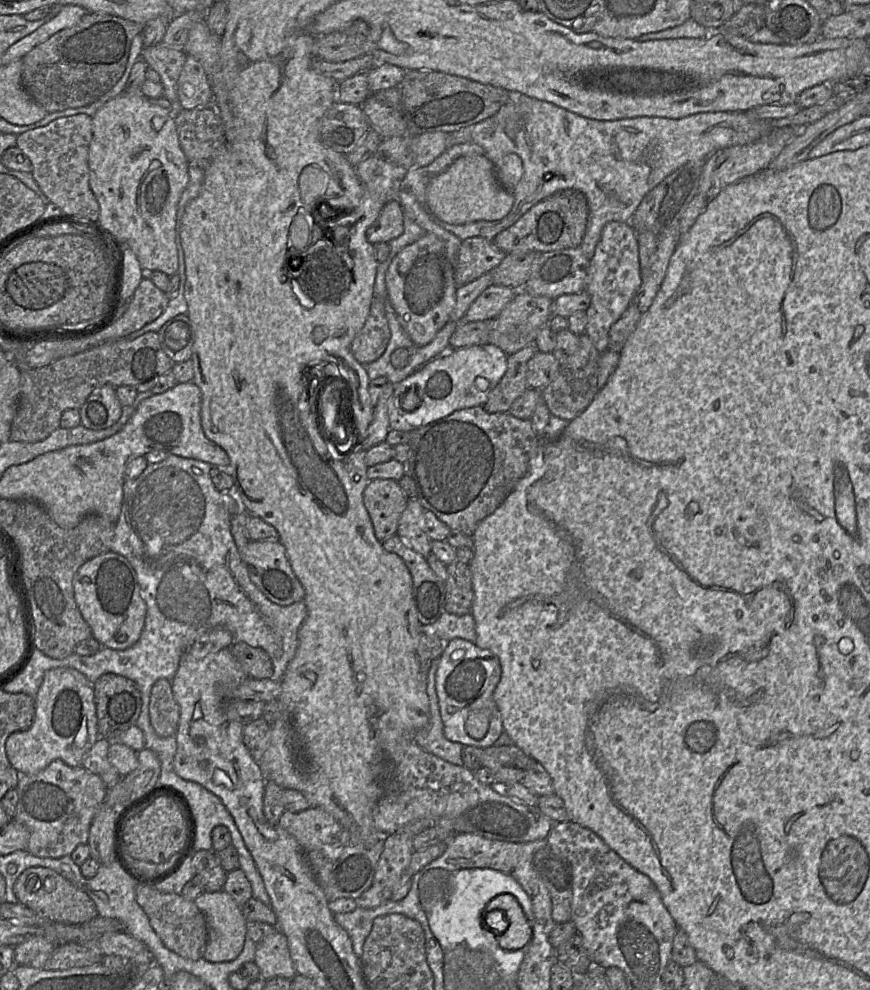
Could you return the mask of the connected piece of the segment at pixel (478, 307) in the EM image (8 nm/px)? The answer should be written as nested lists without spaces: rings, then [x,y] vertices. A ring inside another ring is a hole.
[[[491,285],[485,289],[467,310],[464,322],[475,322],[496,318],[516,296],[518,290]]]

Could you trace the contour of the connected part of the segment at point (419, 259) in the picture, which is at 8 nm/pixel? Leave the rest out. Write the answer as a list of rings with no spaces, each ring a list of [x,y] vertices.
[[[425,233],[419,240],[403,248],[392,260],[386,273],[387,298],[398,321],[414,343],[413,348],[399,348],[391,355],[391,364],[400,369],[407,365],[415,347],[430,343],[437,333],[449,322],[456,304],[458,286],[454,280],[454,268],[449,261],[443,241],[435,234]]]

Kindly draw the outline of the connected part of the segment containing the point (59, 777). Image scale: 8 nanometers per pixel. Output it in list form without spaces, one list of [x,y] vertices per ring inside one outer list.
[[[55,759],[37,774],[19,773],[16,790],[18,803],[12,819],[29,832],[26,850],[37,857],[60,858],[70,855],[78,845],[87,844],[91,822],[104,802],[107,786],[84,767],[71,767]]]

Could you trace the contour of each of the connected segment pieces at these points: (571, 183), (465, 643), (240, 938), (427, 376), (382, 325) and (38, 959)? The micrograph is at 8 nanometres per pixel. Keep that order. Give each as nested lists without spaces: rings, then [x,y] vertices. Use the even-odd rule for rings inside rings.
[[[510,92],[507,101],[491,117],[461,130],[449,133],[448,147],[475,143],[484,149],[484,155],[494,164],[507,154],[517,154],[523,164],[523,176],[513,192],[519,193],[524,215],[543,199],[565,189],[576,189],[585,194],[590,219],[580,245],[591,259],[601,239],[603,228],[612,221],[630,223],[643,198],[667,176],[690,161],[707,160],[713,153],[731,146],[756,142],[773,130],[769,119],[760,118],[753,110],[701,112],[679,119],[640,116],[618,120],[587,118],[550,102]]]
[[[454,638],[445,643],[436,672],[436,692],[439,700],[443,732],[445,737],[463,746],[481,749],[494,745],[504,732],[501,713],[493,694],[501,678],[501,665],[498,657],[488,649],[482,649],[471,641]],[[486,709],[490,713],[490,724],[486,735],[476,740],[465,729],[465,722],[472,710]]]
[[[223,890],[203,891],[194,903],[203,913],[208,929],[208,943],[203,959],[212,963],[230,962],[241,953],[247,936],[247,919],[242,908]]]
[[[494,344],[451,349],[430,360],[423,367],[395,384],[389,405],[390,428],[414,431],[457,410],[483,406],[490,392],[504,376],[507,370],[507,360],[508,354]],[[409,394],[413,397],[414,403],[406,405]]]
[[[373,297],[369,316],[351,343],[351,352],[361,364],[377,360],[386,350],[391,338],[383,299]]]
[[[34,936],[14,947],[15,965],[43,969],[59,945],[43,936]]]

